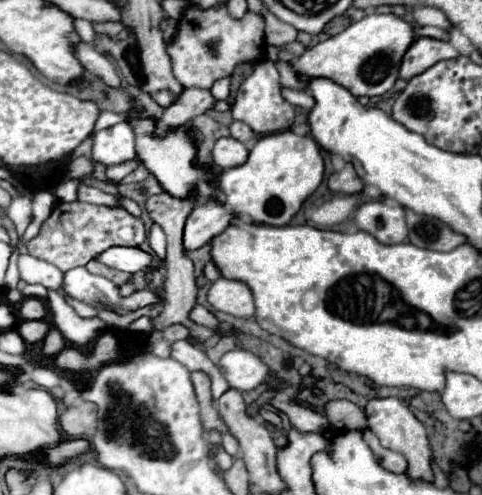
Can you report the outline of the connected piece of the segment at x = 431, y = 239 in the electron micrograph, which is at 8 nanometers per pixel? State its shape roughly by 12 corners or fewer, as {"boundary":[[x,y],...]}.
{"boundary":[[406,210],[408,240],[448,252],[464,242],[444,222]]}

